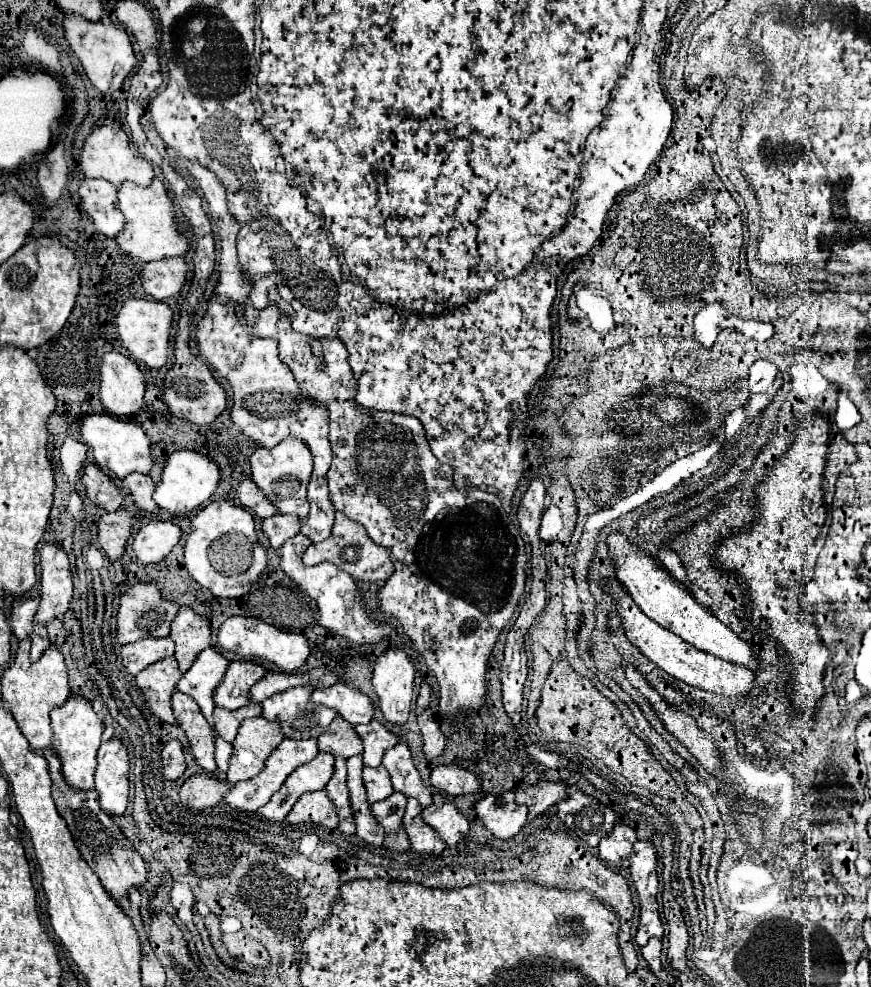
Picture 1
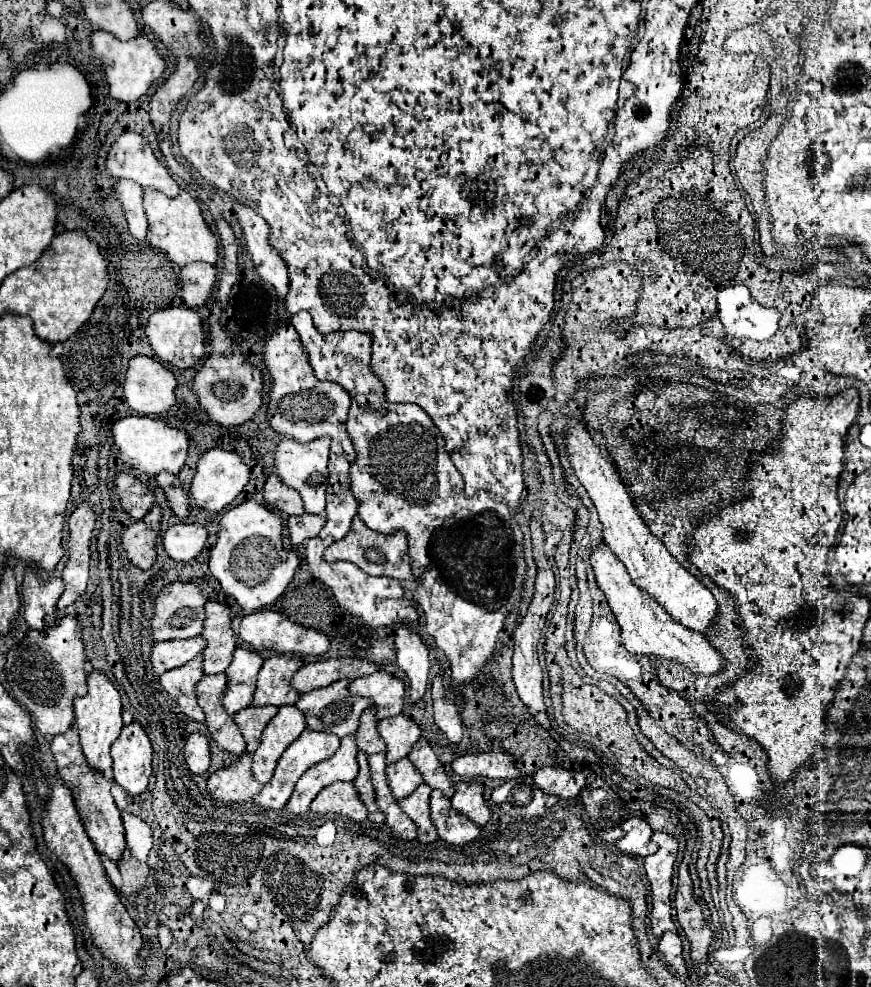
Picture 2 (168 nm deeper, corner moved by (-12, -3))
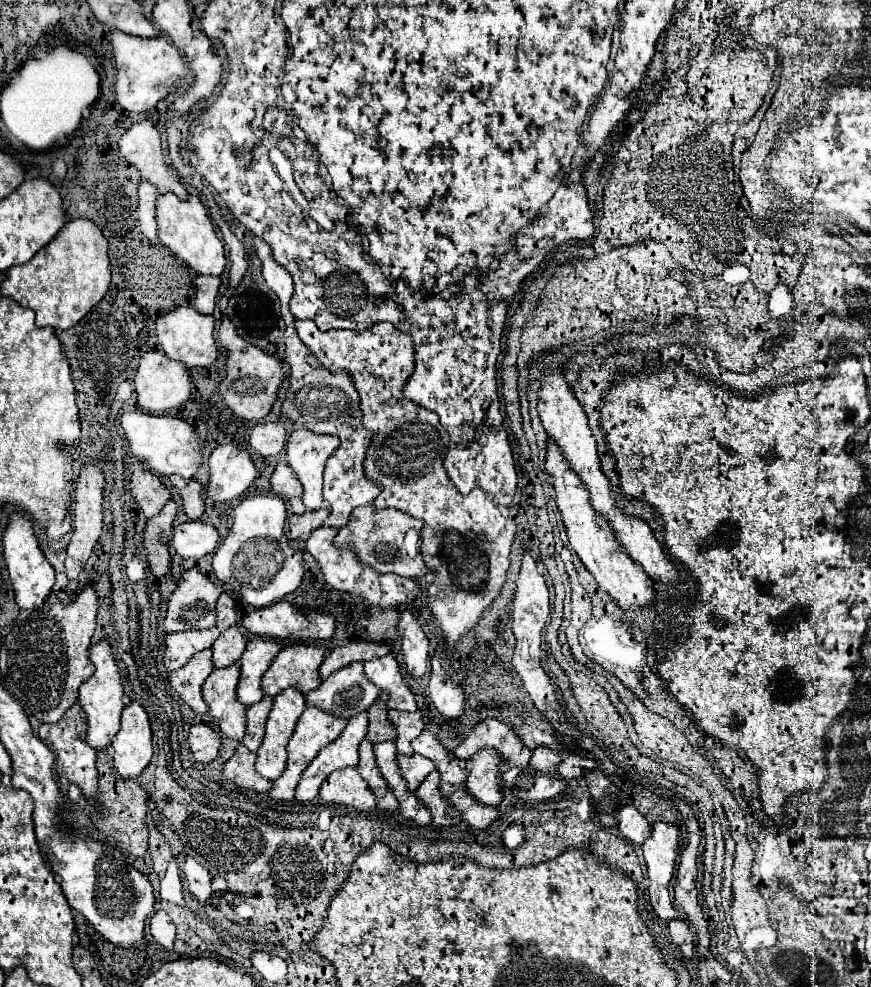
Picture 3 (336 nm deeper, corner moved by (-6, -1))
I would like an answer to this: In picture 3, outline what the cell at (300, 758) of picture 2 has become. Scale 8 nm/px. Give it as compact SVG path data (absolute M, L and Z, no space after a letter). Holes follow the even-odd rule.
M308 704L306 710L302 712L302 716L300 716L300 720L298 720L298 724L296 724L296 730L294 730L294 734L292 734L292 738L290 738L290 744L288 744L288 768L286 768L286 772L274 782L274 788L268 792L270 798L274 798L274 800L292 800L292 798L294 798L294 790L296 790L296 786L298 786L298 782L300 782L302 772L310 766L310 762L316 758L316 754L318 754L326 744L334 742L334 740L340 736L340 732L344 730L346 722L348 722L346 718L338 718L336 714L326 714L324 710L320 710L320 708Z

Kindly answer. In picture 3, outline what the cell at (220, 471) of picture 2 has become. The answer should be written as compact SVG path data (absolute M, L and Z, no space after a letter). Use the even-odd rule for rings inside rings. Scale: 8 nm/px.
M234 444L218 446L210 456L210 484L206 498L226 502L242 496L242 492L258 478L258 470L248 454Z

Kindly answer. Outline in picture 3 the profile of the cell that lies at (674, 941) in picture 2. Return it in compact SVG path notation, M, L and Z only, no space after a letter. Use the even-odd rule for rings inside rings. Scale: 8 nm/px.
M670 920L668 928L670 928L670 936L672 936L674 944L678 944L680 950L684 952L684 956L691 959L694 956L694 942L692 942L692 934L690 934L688 924L682 920Z

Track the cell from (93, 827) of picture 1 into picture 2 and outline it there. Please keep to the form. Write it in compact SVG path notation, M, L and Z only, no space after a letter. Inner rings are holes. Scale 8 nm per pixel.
M70 728L68 732L54 736L50 748L52 748L52 754L56 758L58 774L62 776L64 786L72 790L76 810L80 814L84 830L86 830L88 838L92 840L96 852L100 856L106 856L112 862L122 860L122 852L126 850L126 838L124 838L124 826L122 826L122 820L120 820L120 812L118 812L114 798L110 794L110 782L100 772L92 772L88 768L84 754L82 754L82 748L78 744L76 728Z

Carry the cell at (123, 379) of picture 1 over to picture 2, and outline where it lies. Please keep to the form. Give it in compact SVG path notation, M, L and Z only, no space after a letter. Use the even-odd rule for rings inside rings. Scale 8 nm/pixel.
M134 356L124 378L124 400L144 416L166 412L174 402L176 378L156 358Z

